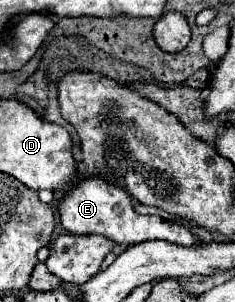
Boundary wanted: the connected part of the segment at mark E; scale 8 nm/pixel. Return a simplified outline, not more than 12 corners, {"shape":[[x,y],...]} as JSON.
{"shape":[[99,177],[81,181],[61,205],[75,235],[119,247],[197,239],[179,223],[135,213],[131,197]]}

